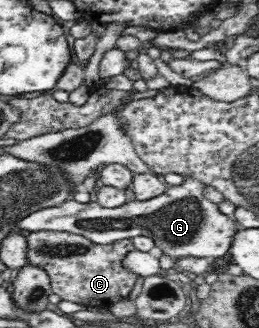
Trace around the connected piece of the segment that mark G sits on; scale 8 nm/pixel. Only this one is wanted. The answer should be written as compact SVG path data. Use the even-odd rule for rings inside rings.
M185 177L181 184L172 186L165 193L147 201L136 199L120 205L106 208L97 202L78 203L69 199L60 205L47 207L32 213L19 221L18 229L29 231L64 231L80 235L95 243L109 245L114 241L144 235L154 239L155 245L163 252L178 258L193 256L213 259L223 257L233 241L239 226L236 221L219 212L203 193L206 185L193 177Z

